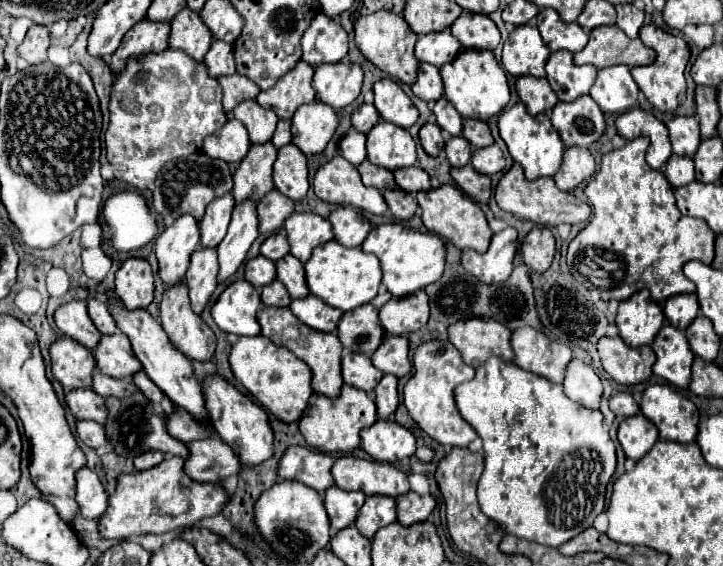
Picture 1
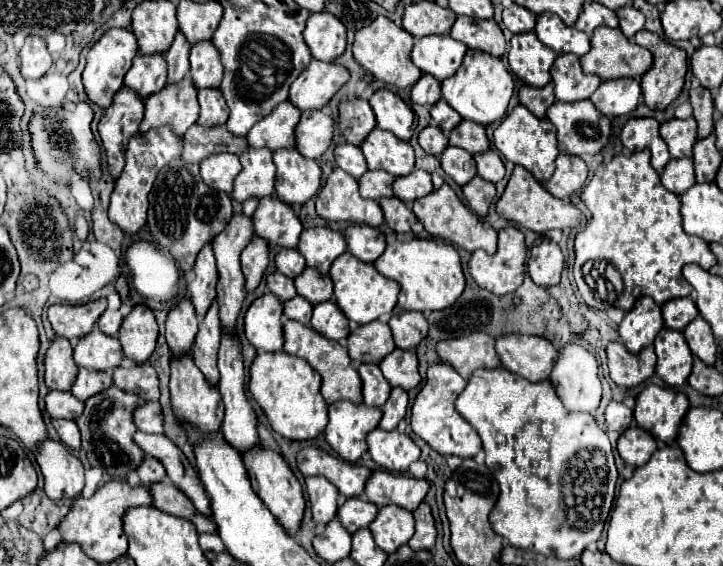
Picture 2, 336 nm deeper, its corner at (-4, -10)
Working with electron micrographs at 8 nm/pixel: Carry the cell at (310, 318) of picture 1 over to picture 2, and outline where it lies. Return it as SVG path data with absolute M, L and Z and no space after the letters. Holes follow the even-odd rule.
M334 300L316 304L310 324L318 334L328 340L344 340L350 334L350 322L348 318L344 318L342 310L336 306Z

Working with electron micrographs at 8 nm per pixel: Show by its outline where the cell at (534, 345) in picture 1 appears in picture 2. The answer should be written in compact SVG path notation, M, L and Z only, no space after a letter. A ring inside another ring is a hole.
M504 334L496 340L496 354L502 366L530 382L548 380L558 350L540 336Z

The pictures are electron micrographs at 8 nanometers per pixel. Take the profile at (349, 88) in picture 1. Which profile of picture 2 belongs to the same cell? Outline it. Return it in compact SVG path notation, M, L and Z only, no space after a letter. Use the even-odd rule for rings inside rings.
M326 110L304 112L294 130L296 150L308 160L318 160L330 146L332 132L334 122Z

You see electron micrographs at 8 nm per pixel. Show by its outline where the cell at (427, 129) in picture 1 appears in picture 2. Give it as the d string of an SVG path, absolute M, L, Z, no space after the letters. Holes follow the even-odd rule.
M426 126L418 134L418 144L432 156L440 156L442 150L448 146L448 136L438 126Z

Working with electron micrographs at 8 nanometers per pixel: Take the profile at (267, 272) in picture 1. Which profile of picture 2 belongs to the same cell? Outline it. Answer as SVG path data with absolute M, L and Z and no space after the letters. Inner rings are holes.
M276 270L274 274L270 274L270 276L266 276L266 286L268 286L268 290L270 290L274 296L278 296L280 302L292 300L292 298L296 296L294 280L288 278L288 276L284 276L284 274L280 274L278 270Z

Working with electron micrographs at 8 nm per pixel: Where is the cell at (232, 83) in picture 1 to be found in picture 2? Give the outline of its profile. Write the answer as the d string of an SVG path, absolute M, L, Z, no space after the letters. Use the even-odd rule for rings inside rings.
M198 124L190 126L190 130L184 134L184 146L182 146L182 160L186 162L202 162L204 158L212 154L240 154L244 148L248 148L246 138L232 136L226 126L214 126L214 128L202 128Z

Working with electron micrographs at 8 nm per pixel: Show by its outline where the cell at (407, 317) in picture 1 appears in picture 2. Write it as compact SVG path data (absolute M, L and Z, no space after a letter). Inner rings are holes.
M420 312L396 314L390 318L388 326L392 328L396 348L402 348L402 350L414 350L428 334L426 316Z

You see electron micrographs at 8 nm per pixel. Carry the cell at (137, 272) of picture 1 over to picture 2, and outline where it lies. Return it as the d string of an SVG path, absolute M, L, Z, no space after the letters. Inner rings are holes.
M144 304L136 306L124 318L118 334L124 356L134 360L136 364L144 364L152 356L158 338L158 324L154 320L154 312Z

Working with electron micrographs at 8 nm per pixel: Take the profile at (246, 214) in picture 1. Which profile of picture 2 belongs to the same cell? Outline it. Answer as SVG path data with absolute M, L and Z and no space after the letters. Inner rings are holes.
M222 334L222 344L220 344L220 358L218 358L218 368L220 368L220 382L218 382L218 390L222 394L222 402L226 408L226 416L222 422L222 436L224 440L238 450L240 454L252 450L258 446L260 438L258 438L258 430L256 430L256 412L250 404L250 400L246 398L246 388L244 388L244 364L242 364L242 352L240 352L240 342L236 342L236 338Z

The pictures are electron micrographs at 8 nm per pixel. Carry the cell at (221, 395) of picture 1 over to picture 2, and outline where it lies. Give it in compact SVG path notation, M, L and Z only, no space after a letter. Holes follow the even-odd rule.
M258 446L258 450L246 452L246 454L242 454L242 458L246 464L248 476L252 480L254 492L260 496L260 500L266 504L266 508L274 514L274 518L284 526L284 530L288 530L288 534L294 536L300 530L300 524L304 518L304 508L306 508L300 482L296 480L296 476L292 474L292 470L284 462L284 458L272 450L264 450L262 446Z

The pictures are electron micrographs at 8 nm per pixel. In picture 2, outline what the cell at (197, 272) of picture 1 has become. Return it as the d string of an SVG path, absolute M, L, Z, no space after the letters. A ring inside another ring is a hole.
M214 302L214 306L208 310L204 320L200 322L200 330L196 334L196 342L192 348L194 364L200 368L200 372L212 386L218 386L218 378L220 378L218 366L216 366L220 336L222 336L222 328L218 320L218 306Z

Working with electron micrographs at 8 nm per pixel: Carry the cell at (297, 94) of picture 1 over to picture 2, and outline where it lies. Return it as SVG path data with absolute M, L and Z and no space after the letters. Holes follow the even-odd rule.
M286 100L276 106L268 118L256 122L252 130L246 134L250 148L268 148L272 152L280 148L294 148L294 128L300 120L300 110L292 108Z

